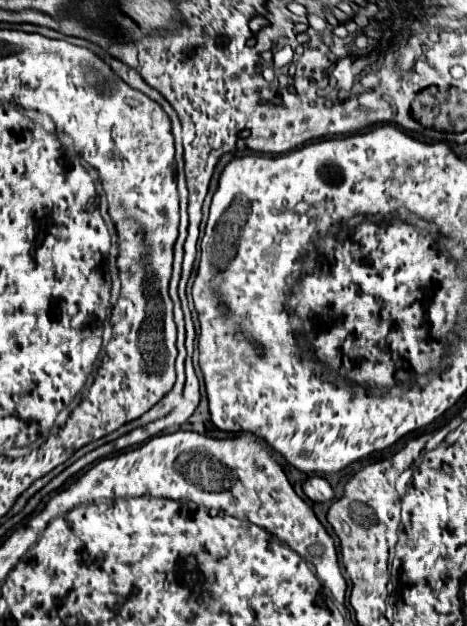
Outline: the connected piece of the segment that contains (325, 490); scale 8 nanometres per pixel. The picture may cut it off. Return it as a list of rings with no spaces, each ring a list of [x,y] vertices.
[[[311,476],[303,482],[303,492],[309,500],[313,502],[327,502],[333,496],[333,490],[329,486],[329,482],[321,476]]]

